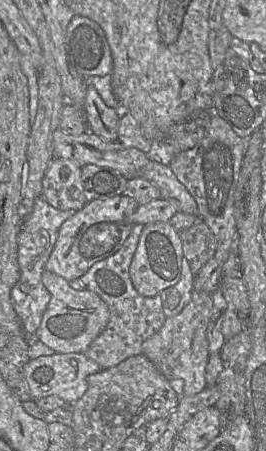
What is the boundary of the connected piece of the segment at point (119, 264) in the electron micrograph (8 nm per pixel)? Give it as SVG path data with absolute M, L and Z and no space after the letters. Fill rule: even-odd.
M142 224L133 225L128 238L115 254L93 264L80 278L69 281L73 289L92 291L108 306L109 321L106 327L83 353L102 369L117 366L131 356L141 355L143 342L158 332L167 318L163 312L161 296L140 295L130 279L129 268L143 227Z

